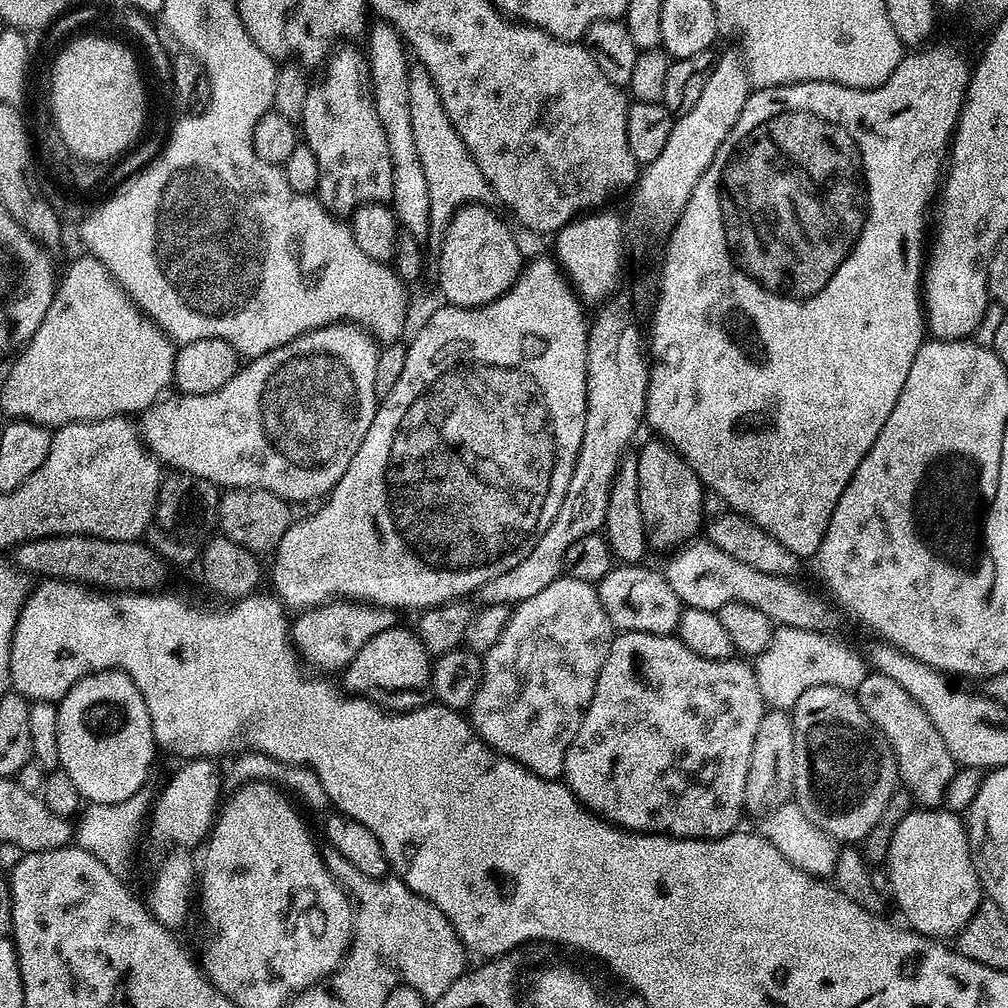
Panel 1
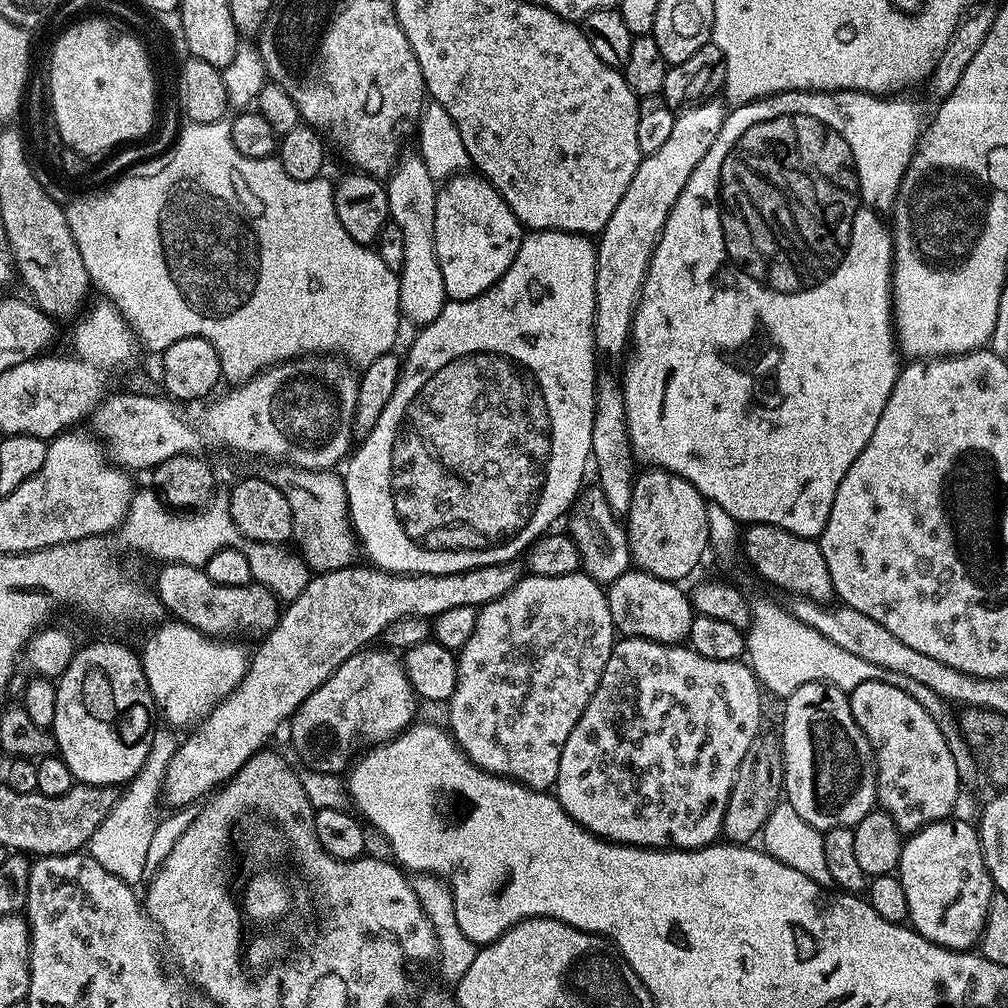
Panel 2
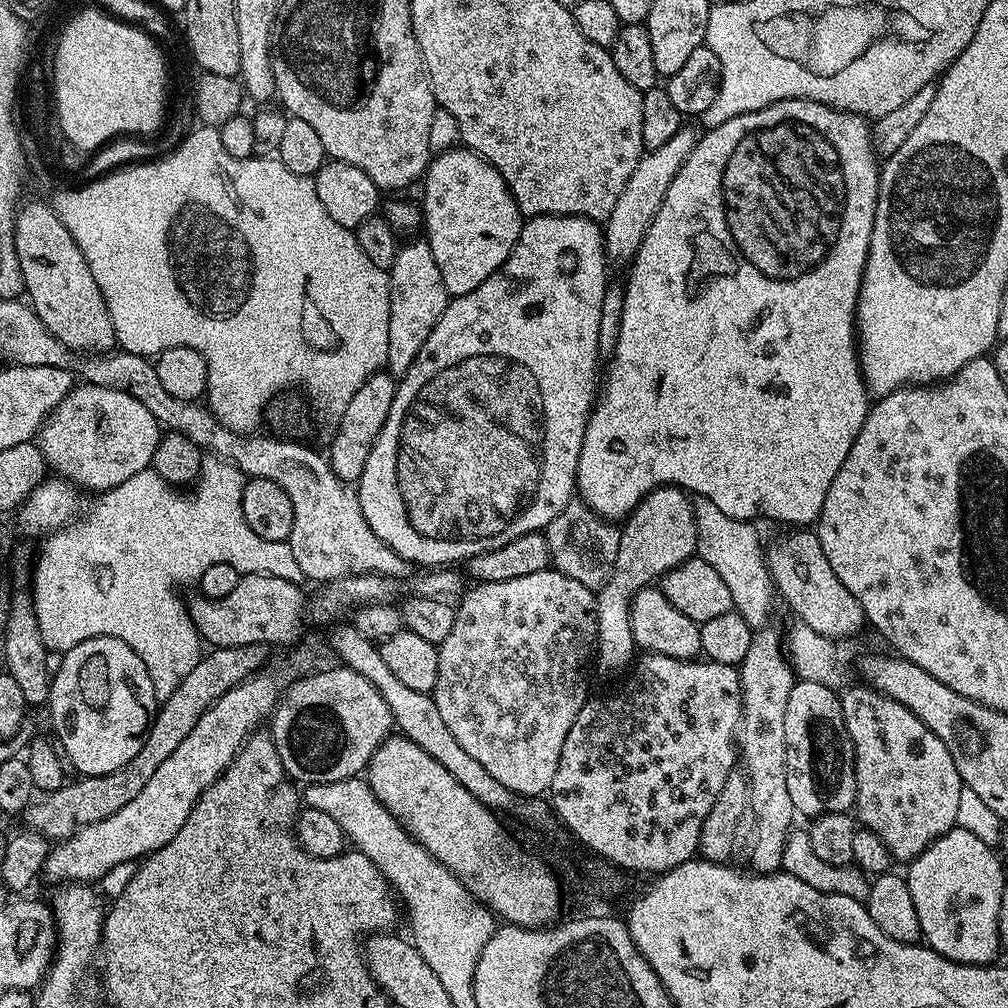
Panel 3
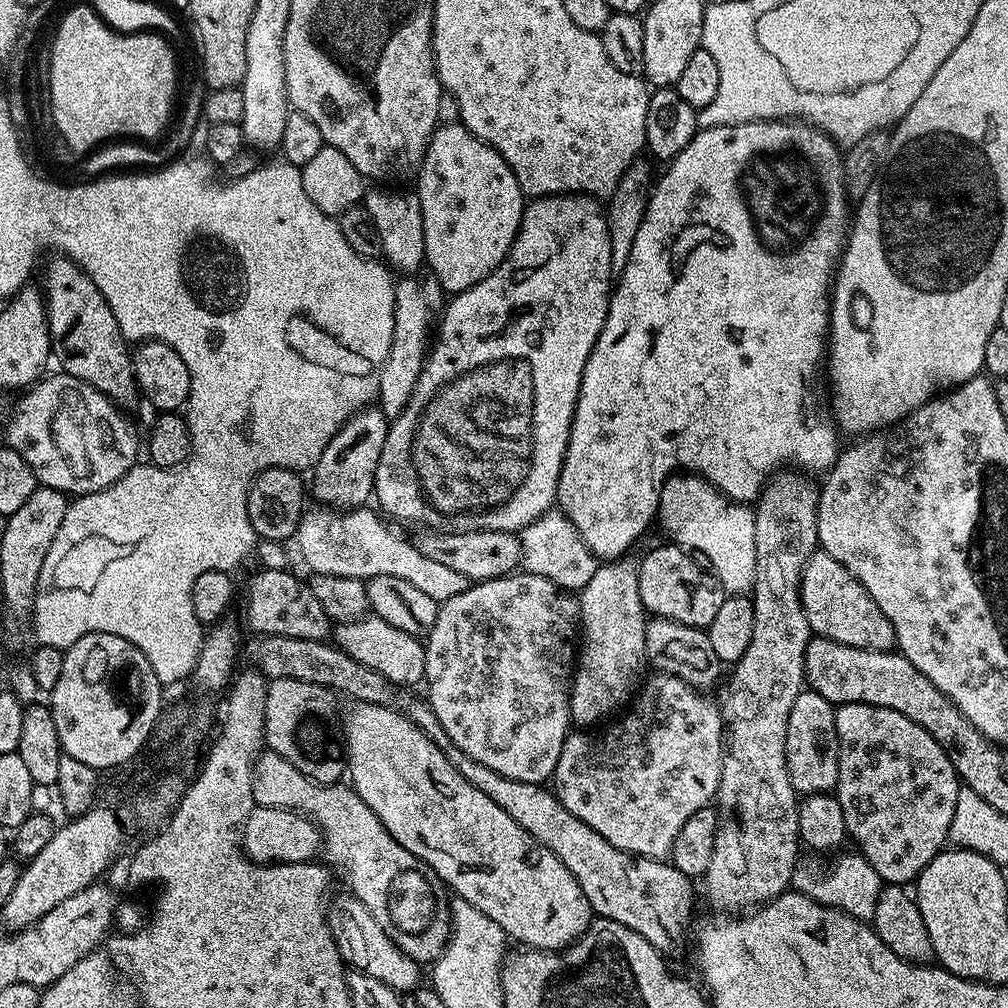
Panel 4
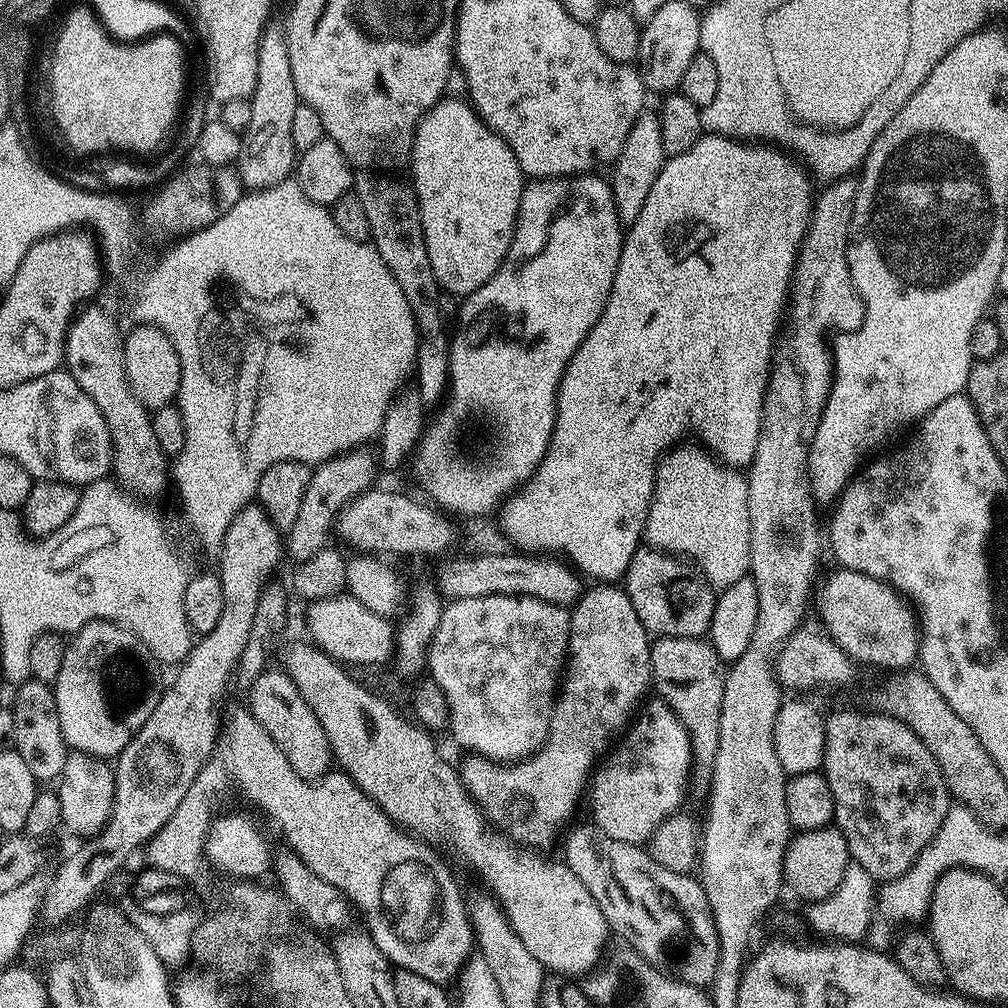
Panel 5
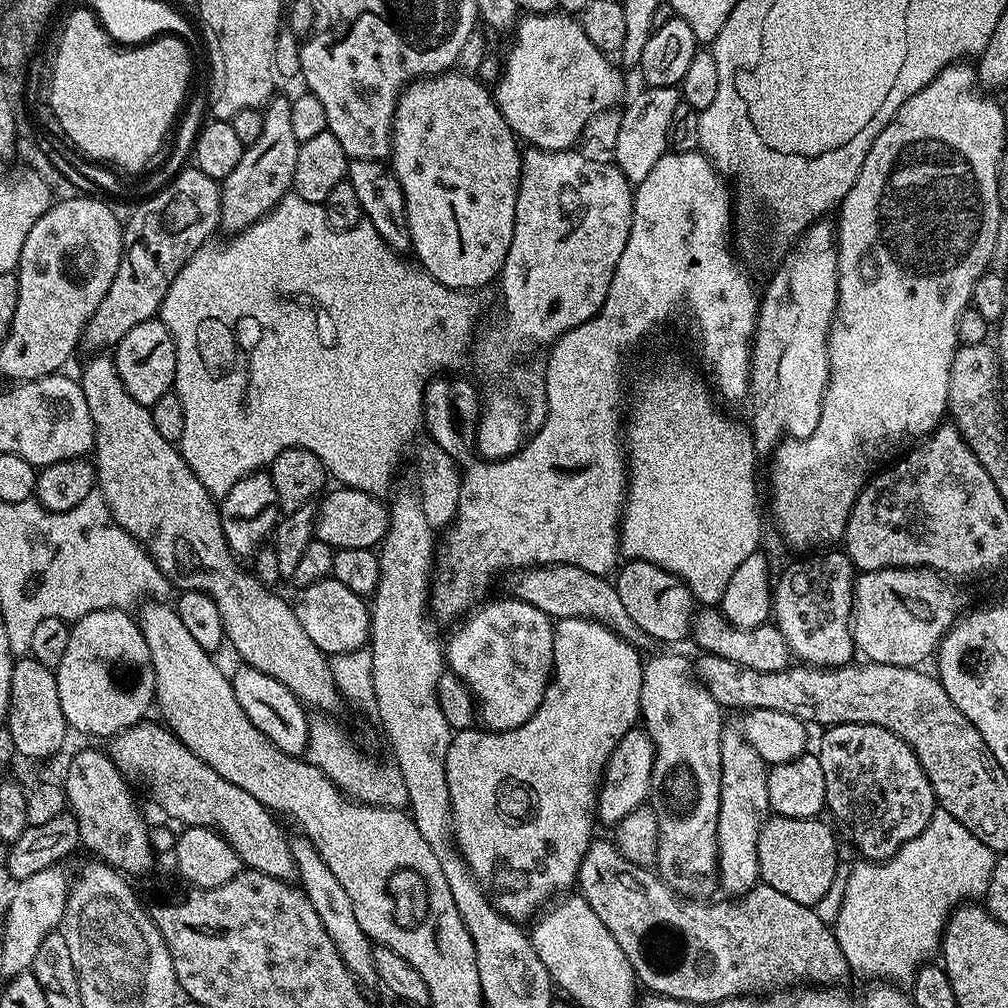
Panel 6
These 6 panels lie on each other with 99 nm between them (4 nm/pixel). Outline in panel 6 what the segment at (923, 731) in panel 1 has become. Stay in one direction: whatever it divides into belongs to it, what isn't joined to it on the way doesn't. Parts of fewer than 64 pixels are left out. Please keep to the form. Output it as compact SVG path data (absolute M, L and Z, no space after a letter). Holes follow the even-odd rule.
M834 724L823 732L818 755L822 778L826 778L827 811L848 827L848 836L865 861L889 860L910 838L930 826L930 818L938 810L922 762L898 734L882 726Z

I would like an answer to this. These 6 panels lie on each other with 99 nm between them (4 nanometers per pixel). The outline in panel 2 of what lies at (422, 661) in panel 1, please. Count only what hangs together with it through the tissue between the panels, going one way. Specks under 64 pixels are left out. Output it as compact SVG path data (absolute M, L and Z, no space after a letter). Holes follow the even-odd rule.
M369 646L350 654L350 658L346 658L346 662L342 662L342 666L338 666L338 670L330 674L330 678L326 678L326 682L322 682L322 686L318 686L318 690L314 690L314 694L310 694L310 698L306 698L306 702L302 702L302 706L298 706L298 710L290 717L292 748L297 758L304 763L302 765L314 771L343 773L357 751L355 748L360 736L369 740L369 745L383 744L386 740L395 740L417 719L418 697L404 669L403 659L387 647L376 647Z

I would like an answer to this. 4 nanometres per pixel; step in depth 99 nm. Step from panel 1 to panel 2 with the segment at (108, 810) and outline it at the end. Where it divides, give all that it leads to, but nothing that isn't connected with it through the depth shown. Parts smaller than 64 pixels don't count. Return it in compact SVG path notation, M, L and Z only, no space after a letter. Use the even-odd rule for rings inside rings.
M158 726L153 729L152 735L149 737L146 759L142 762L142 767L135 774L134 778L128 781L123 790L117 795L116 802L111 808L110 813L106 814L106 818L99 823L94 830L94 834L88 840L86 848L88 854L94 858L100 866L105 867L110 874L121 878L127 884L136 886L144 880L143 872L146 864L147 851L150 841L160 821L160 813L162 795L164 791L164 782L166 770L169 769L170 759L174 756L179 744L177 733L167 727Z

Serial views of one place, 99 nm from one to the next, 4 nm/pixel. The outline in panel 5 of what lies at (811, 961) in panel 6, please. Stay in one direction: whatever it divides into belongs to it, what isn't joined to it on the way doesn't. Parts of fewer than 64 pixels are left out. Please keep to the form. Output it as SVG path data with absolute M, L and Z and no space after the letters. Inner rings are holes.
M591 823L571 828L567 829L568 837L567 832L563 837L563 863L594 894L609 929L646 958L652 968L694 988L707 989L716 973L720 943L699 879L662 866L641 845L618 842L618 838L610 838Z

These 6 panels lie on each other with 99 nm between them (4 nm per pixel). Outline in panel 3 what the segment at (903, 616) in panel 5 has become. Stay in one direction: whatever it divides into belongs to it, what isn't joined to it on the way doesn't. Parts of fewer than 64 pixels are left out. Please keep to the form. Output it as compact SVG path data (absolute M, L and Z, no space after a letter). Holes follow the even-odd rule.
M792 530L789 536L780 536L766 548L768 572L772 575L775 591L788 603L790 611L801 624L810 626L818 634L829 638L836 636L852 636L866 628L864 611L842 586L838 574L834 574L830 562L826 562L826 554L822 550L822 542L818 542L815 531Z

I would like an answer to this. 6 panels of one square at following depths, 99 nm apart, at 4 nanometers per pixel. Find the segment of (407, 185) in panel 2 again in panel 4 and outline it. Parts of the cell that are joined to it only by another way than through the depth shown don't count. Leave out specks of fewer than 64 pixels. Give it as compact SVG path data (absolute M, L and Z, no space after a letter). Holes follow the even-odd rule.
M408 274L403 278L395 281L396 289L394 290L394 338L390 344L390 354L386 356L386 362L380 367L378 373L378 407L384 411L384 415L389 418L395 418L402 414L406 402L414 394L414 386L424 369L424 361L430 351L430 333L434 328L434 316L432 320L432 311L443 309L446 304L446 293L441 288L436 277L431 274Z

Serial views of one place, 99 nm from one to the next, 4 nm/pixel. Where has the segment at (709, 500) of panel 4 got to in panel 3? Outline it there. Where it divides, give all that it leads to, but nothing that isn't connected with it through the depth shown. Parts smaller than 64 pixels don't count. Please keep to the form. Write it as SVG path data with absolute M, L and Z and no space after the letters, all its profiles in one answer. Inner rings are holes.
M697 499L694 507L696 509L696 550L699 559L710 562L710 566L714 566L714 570L718 570L722 582L726 582L726 586L730 590L733 609L744 615L748 625L754 630L765 627L769 623L768 615L772 612L774 585L772 575L768 572L765 545L763 543L760 545L760 536L756 533L757 525L746 520L735 520L722 514L722 510L718 510L718 506L714 506L714 502L709 500Z

